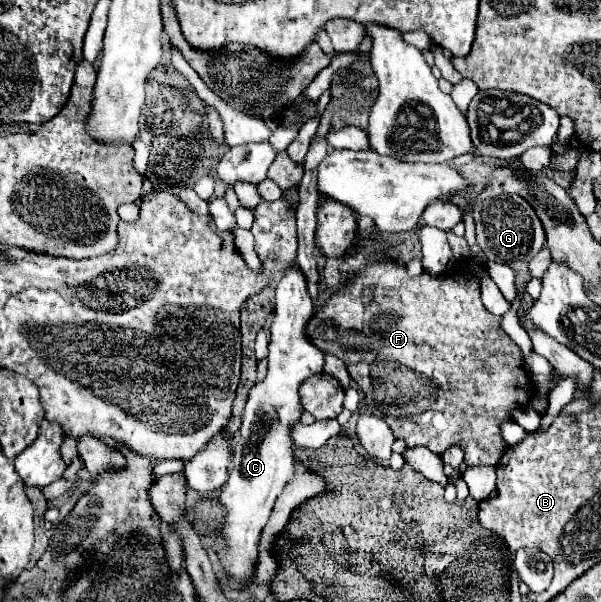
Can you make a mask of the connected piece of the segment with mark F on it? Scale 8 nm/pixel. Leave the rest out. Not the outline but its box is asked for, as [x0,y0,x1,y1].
[306,260,534,466]

